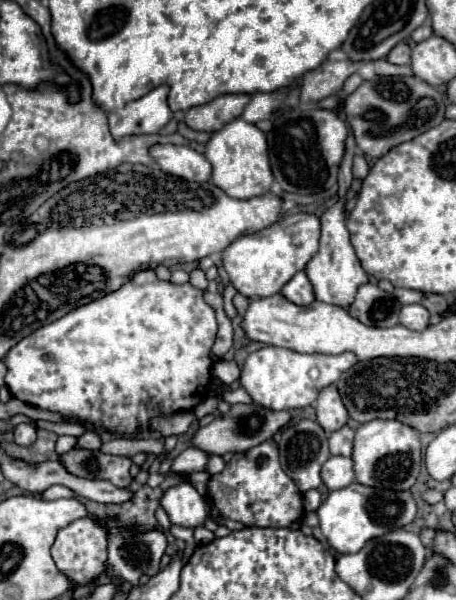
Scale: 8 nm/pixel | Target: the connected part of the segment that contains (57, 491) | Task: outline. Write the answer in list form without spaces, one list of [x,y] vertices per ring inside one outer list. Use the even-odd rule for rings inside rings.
[[[52,485],[42,493],[42,499],[60,499],[60,497],[76,497],[76,493],[64,485]]]

